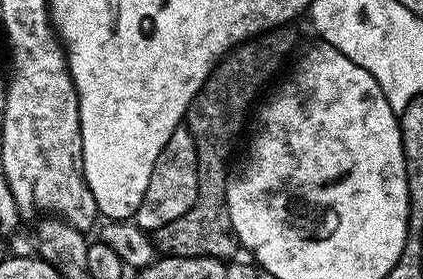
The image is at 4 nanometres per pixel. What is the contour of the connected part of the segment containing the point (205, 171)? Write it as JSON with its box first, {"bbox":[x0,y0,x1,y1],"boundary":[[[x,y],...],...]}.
{"bbox":[154,26,296,261],"boundary":[[[291,26],[278,27],[274,31],[266,31],[255,39],[247,39],[240,46],[232,48],[220,64],[212,70],[212,75],[202,85],[202,89],[194,97],[188,107],[186,126],[196,142],[198,153],[198,173],[200,174],[200,192],[196,205],[178,221],[170,221],[170,225],[162,225],[154,233],[155,246],[164,255],[174,257],[214,257],[225,261],[231,260],[238,251],[238,240],[234,233],[234,225],[230,221],[228,208],[228,158],[236,147],[236,138],[244,127],[244,114],[253,106],[252,98],[256,90],[275,73],[283,61],[284,55],[295,52],[296,35]]]}

